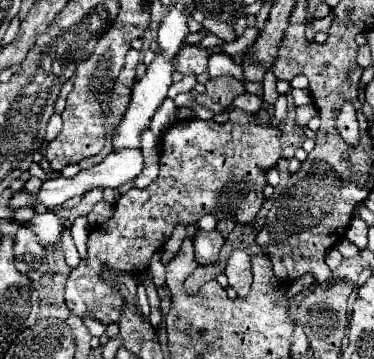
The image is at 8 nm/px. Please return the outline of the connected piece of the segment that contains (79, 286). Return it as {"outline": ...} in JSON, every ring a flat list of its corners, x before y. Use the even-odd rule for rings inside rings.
{"outline":[[233,109,229,113,229,121,219,125,215,121,203,121,203,119,183,119,177,121,161,139,161,161,159,161,159,177,145,189,129,189,119,197,115,203,113,217,91,229,87,249,89,259,81,261,77,269,71,271,67,279,67,305,73,313,85,315,91,313,103,323,111,323,119,319,119,311,123,305,123,299,117,295,117,289,107,287,99,281,101,267,107,265,115,273,135,273,149,267,151,255,163,247,163,243,169,239,175,225,183,223,197,223,205,213,213,213,217,219,223,217,237,217,239,223,249,223,255,219,263,205,263,187,267,185,265,171,267,167,273,167,281,157,281,145,279,145,279,129,275,125,261,127,257,125,255,115,249,115,241,109]]}

